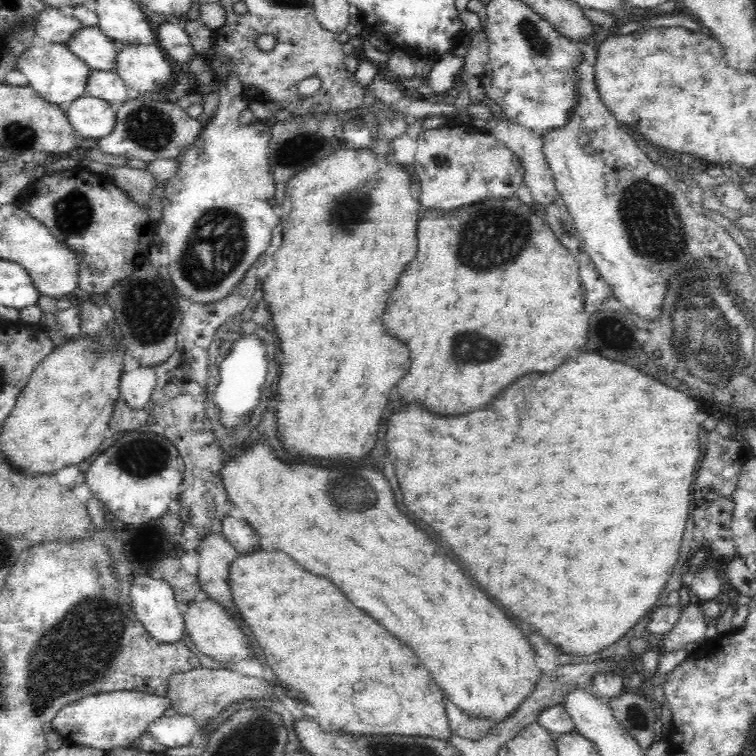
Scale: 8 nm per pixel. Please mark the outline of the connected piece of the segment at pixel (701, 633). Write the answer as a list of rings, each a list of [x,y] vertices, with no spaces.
[[[699,603],[688,604],[679,624],[664,635],[664,653],[683,650],[692,642],[704,639],[710,624],[706,624]]]

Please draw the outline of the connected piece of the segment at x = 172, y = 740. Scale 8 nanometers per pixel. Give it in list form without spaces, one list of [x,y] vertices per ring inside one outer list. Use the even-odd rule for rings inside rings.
[[[176,713],[174,716],[162,715],[153,720],[148,730],[158,744],[166,746],[166,749],[176,749],[189,746],[200,728],[194,717]]]

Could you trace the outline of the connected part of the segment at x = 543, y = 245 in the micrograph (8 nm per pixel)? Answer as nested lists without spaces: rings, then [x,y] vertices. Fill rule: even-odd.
[[[516,198],[512,201],[486,200],[468,207],[459,207],[447,213],[428,210],[426,214],[434,216],[434,218],[426,216],[426,218],[422,218],[418,222],[418,226],[416,226],[418,254],[408,264],[404,274],[400,276],[396,290],[390,294],[390,300],[388,300],[388,306],[386,306],[386,314],[384,314],[386,332],[394,340],[406,344],[408,352],[410,352],[410,370],[404,376],[404,380],[400,380],[400,384],[396,388],[404,406],[420,404],[426,412],[432,412],[436,416],[454,416],[454,414],[472,412],[476,408],[482,408],[482,406],[490,404],[502,390],[506,390],[518,378],[522,378],[522,376],[526,376],[530,372],[552,372],[552,370],[556,370],[562,364],[562,360],[566,360],[570,350],[582,348],[586,344],[586,340],[588,340],[588,316],[582,310],[579,264],[573,254],[570,254],[568,249],[562,246],[562,243],[546,226],[542,217],[536,214],[531,206],[520,203]],[[476,340],[484,342],[482,348],[486,348],[484,356],[490,354],[488,358],[484,358],[484,360],[480,358],[478,360],[478,356],[476,356]]]

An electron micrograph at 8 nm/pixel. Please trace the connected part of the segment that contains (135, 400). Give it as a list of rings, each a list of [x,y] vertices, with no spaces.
[[[143,367],[124,371],[120,378],[120,398],[130,407],[147,408],[154,387],[156,386],[155,367]]]

